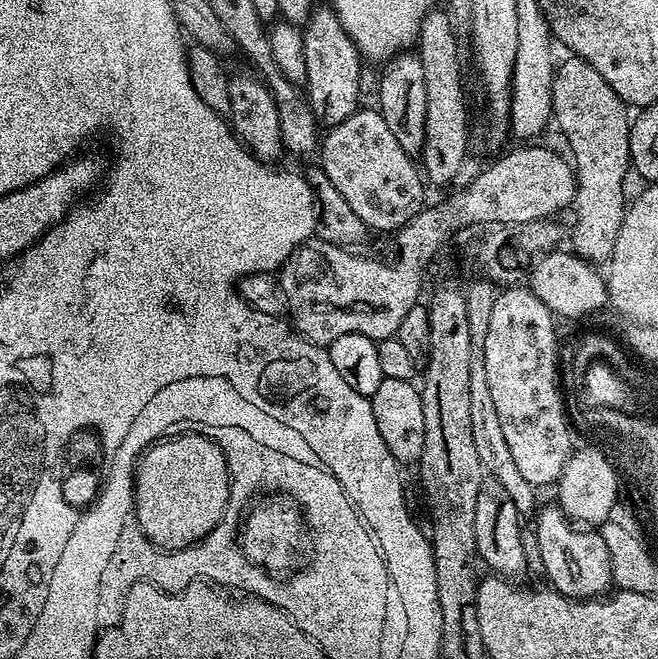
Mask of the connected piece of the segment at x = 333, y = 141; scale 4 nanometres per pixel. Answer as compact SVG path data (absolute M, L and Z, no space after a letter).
M357 109L346 121L327 129L318 148L319 156L319 167L324 169L326 178L334 182L334 190L350 202L354 214L358 214L369 229L395 233L425 207L426 184L421 169L402 148L402 142L394 138L390 126L377 109Z

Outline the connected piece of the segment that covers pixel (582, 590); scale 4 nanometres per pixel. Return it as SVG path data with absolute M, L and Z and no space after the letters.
M555 503L543 508L544 505L535 513L534 518L537 519L536 552L540 555L540 564L544 567L545 574L548 575L547 583L564 596L575 600L603 597L614 584L610 550L603 535L591 527L569 520L568 515Z

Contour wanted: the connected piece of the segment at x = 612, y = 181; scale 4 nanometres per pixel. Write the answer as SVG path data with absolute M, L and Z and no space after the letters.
M568 58L552 77L552 114L570 151L576 155L576 225L572 228L571 251L577 257L600 266L618 242L618 230L626 211L624 183L630 176L630 112L620 95L584 60Z

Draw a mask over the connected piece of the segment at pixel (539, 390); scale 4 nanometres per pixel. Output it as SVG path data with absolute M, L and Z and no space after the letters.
M505 287L494 302L490 326L486 333L487 348L484 352L487 383L490 385L495 412L498 413L499 423L502 425L503 437L510 446L511 457L514 458L519 472L535 486L555 485L574 451L574 443L572 444L574 432L570 427L566 405L564 406L564 400L560 397L562 394L561 371L558 367L560 353L558 341L556 342L558 320L554 313L533 294L531 287L520 287Z

